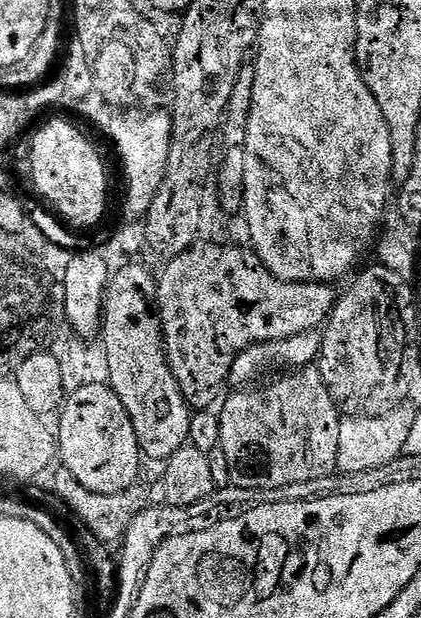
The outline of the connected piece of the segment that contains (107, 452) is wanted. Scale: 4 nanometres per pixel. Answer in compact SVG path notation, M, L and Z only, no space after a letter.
M93 382L90 386L81 386L73 395L71 393L64 399L64 403L59 410L59 417L57 426L55 425L55 437L59 447L59 458L62 462L64 469L71 472L71 476L75 476L75 480L79 480L79 484L83 484L83 488L91 488L91 492L99 492L100 494L114 494L115 492L123 492L124 490L134 489L137 478L137 473L141 470L141 462L143 463L143 455L141 453L141 445L135 436L135 428L131 424L131 416L127 416L127 408L123 408L123 400L119 400L119 396L115 396L115 392L108 384L101 386L97 382Z

